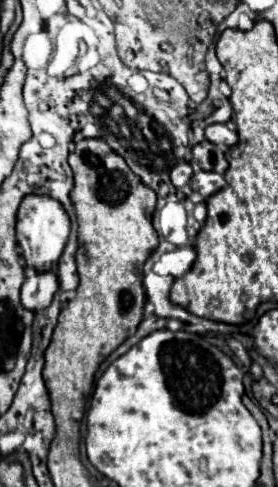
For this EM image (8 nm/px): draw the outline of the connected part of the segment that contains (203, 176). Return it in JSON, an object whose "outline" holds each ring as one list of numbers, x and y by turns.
{"outline":[[199,170,199,172,195,172,195,174,191,176,189,186,191,186,193,192,199,192,201,196,209,198,211,194,223,190,223,188,227,186,227,182,225,182,225,178,223,178,221,174,217,174,217,172,205,172,205,170]]}

